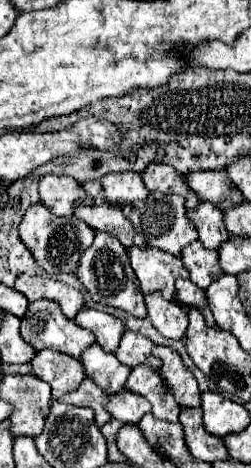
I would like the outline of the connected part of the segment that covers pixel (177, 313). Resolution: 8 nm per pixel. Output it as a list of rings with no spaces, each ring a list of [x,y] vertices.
[[[160,293],[146,295],[148,319],[168,339],[184,339],[188,327],[188,307],[178,301],[168,301]]]

